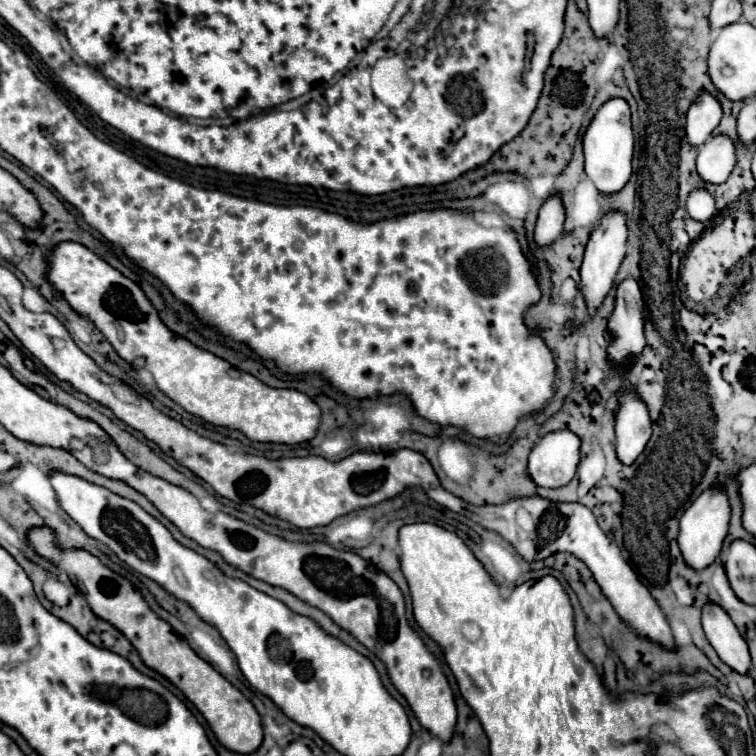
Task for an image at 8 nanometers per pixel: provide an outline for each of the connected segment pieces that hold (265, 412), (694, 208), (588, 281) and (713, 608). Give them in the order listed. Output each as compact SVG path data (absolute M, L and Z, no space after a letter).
M62 242L48 260L48 280L62 292L66 302L78 314L90 318L126 362L136 370L150 370L156 386L186 412L216 426L236 428L254 442L300 444L316 436L320 408L308 394L292 388L270 388L216 354L194 346L184 336L174 336L160 320L158 310L146 298L144 290L86 246Z
M698 188L698 190L690 192L686 210L688 210L690 218L694 218L698 222L708 222L714 216L714 210L716 210L714 198L704 188Z
M610 212L606 214L598 228L592 232L586 252L584 252L584 262L580 268L580 290L584 294L584 302L588 310L598 308L604 298L608 296L612 284L614 284L614 276L620 268L620 262L626 254L626 240L628 240L628 226L626 226L626 218L620 212Z
M706 604L702 612L702 626L706 638L732 670L738 674L748 674L752 658L748 652L746 640L740 636L732 618L716 604Z

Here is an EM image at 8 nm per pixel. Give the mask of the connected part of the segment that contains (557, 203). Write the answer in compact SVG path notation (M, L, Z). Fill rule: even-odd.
M550 196L538 214L536 220L536 228L534 228L534 242L538 246L548 246L554 240L560 238L562 234L562 226L564 226L564 206L560 196Z

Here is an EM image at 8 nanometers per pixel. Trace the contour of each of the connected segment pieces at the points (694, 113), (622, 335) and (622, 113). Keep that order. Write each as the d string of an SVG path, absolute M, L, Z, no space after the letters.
M700 92L686 112L686 140L690 146L702 146L720 124L722 108L708 92Z
M636 280L618 284L616 308L608 320L612 342L608 346L608 360L622 364L630 356L638 356L646 346L644 340L644 300Z
M612 98L598 110L598 114L594 116L592 124L584 134L586 174L594 182L600 194L612 196L620 192L624 184L630 180L632 150L634 150L634 136L632 136L632 122L630 122L630 106L622 98Z

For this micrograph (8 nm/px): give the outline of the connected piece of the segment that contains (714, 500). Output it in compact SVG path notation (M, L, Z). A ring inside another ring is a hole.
M718 486L708 488L706 492L702 492L690 504L690 508L682 514L682 518L680 518L678 546L680 546L680 552L682 552L684 560L686 560L686 564L690 564L690 568L702 570L702 568L710 566L718 558L720 548L722 548L722 542L724 542L726 532L728 532L728 520L730 520L728 496Z

